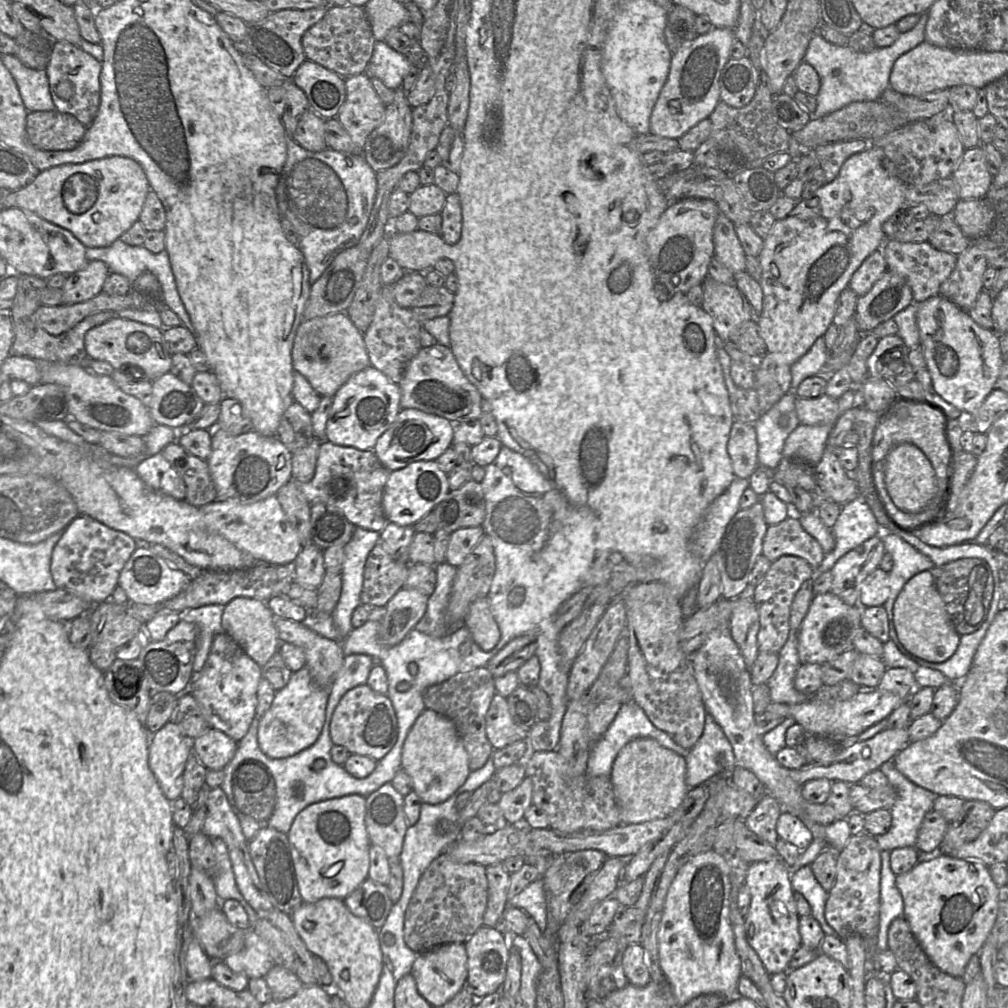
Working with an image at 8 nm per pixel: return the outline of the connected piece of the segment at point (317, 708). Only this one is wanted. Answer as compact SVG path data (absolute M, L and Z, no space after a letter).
M306 667L292 672L289 682L275 692L270 708L259 719L258 745L272 759L291 757L312 746L319 738L325 722L329 687L318 685Z

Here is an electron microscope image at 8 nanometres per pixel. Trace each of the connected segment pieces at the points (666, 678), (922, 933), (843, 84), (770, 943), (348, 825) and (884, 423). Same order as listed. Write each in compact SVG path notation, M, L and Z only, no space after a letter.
M660 582L630 584L622 591L621 597L627 615L627 675L630 678L631 699L658 729L666 732L679 746L691 750L703 733L707 712L694 676L691 655L685 654L679 647L678 632L684 621L679 600Z
M939 854L919 861L909 871L896 875L895 884L903 898L903 917L925 954L941 971L962 978L969 959L979 954L989 936L998 912L999 887L991 877L989 866L976 858Z
M927 12L920 15L917 24L909 31L901 33L898 39L888 47L875 48L868 53L859 53L847 46L838 46L826 41L819 33L810 40L803 61L810 64L820 78L820 90L815 96L816 110L812 119L821 118L857 101L880 100L889 87L889 78L895 61L925 41Z
M782 860L754 862L749 865L744 885L748 887L751 901L745 915L745 934L769 974L788 972L793 954L802 945L799 933L799 918L794 901L794 890L790 880L791 871Z
M347 795L313 803L295 817L287 838L303 902L314 903L323 898L344 900L368 878L371 843L365 814L366 797Z
M895 398L889 405L888 409L881 415L880 421L874 431L874 436L872 440L872 460L870 461L869 464L869 474L870 474L870 468L873 466L875 462L883 462L885 467L886 456L888 455L888 453L893 447L901 443L911 443L917 446L919 449L921 449L922 452L926 455L926 457L930 461L935 471L935 476L936 476L936 493L934 494L932 499L928 502L928 504L921 511L917 513L903 512L898 507L896 507L893 502L891 502L889 496L884 496L882 494L880 487L874 487L876 497L881 503L881 505L883 506L884 510L891 518L893 518L898 523L904 525L916 524L918 522L925 521L932 518L937 512L941 498L942 496L944 496L944 492L945 492L944 486L945 486L945 481L947 476L947 465L949 459L949 446L943 435L943 425L944 425L943 415L938 410L935 410L929 405L926 405L925 403L919 401L908 402Z

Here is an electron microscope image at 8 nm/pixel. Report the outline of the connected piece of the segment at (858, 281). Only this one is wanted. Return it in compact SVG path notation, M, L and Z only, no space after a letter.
M882 249L874 251L852 275L848 287L858 297L870 291L874 283L887 271L887 263Z

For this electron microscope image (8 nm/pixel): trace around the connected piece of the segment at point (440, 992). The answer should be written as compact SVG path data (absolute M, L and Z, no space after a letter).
M464 943L443 944L418 954L411 973L420 995L432 1006L441 1006L452 999L466 984L467 953Z

